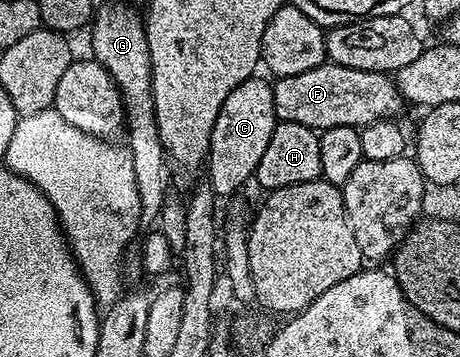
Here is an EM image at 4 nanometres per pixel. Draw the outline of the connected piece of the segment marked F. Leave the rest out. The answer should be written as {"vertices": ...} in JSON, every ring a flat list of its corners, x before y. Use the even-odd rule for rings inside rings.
{"vertices":[[328,60,317,68,309,68,309,72,275,78,273,104,279,122,305,124,311,130,322,132,338,126,362,128,382,118,394,119,405,101,390,73,345,68]]}

